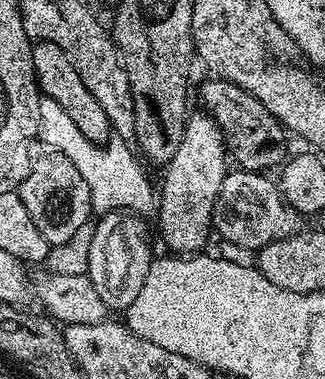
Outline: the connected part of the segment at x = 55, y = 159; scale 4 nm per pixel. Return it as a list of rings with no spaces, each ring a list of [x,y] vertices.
[[[44,153],[41,158],[32,158],[32,166],[28,169],[26,180],[20,182],[18,193],[38,232],[42,232],[49,247],[53,247],[70,240],[78,228],[89,225],[88,214],[93,213],[93,208],[90,190],[71,160],[61,153]]]

